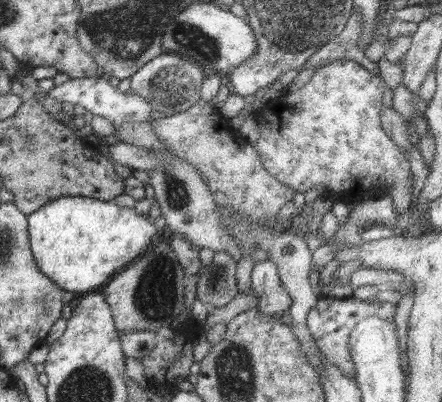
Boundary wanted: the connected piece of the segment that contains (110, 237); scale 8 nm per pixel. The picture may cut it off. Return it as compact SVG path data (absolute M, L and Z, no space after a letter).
M68 196L48 202L28 215L28 232L37 267L61 290L92 293L117 270L143 255L157 228L135 208L96 198Z

